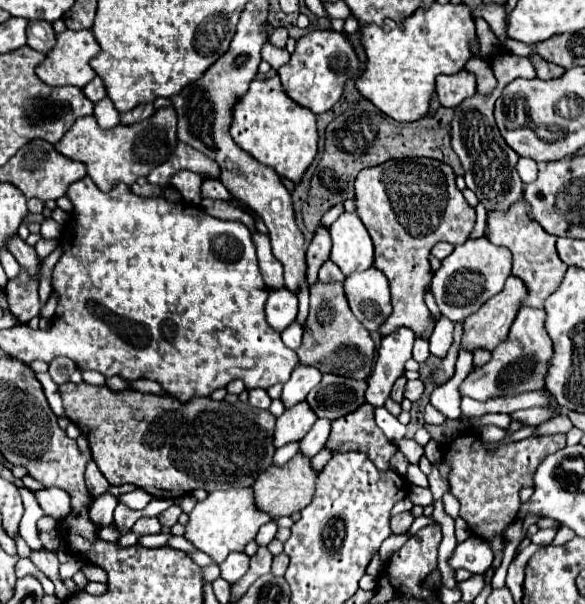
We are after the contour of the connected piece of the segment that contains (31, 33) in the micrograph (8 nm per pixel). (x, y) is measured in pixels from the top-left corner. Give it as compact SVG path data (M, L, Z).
M29 22L27 26L27 44L43 54L49 54L55 46L55 30L49 22Z

